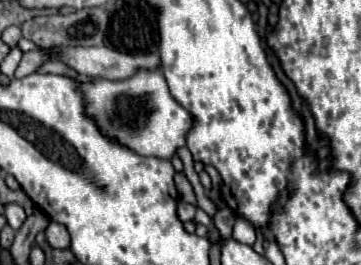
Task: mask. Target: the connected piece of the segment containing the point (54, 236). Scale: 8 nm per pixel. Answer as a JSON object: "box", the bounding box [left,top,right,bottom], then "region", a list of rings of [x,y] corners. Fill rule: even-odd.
{"box":[45,220,69,248],"region":[[[51,220],[47,230],[45,230],[45,236],[47,236],[47,242],[53,246],[53,248],[69,248],[69,232],[63,224]]]}

